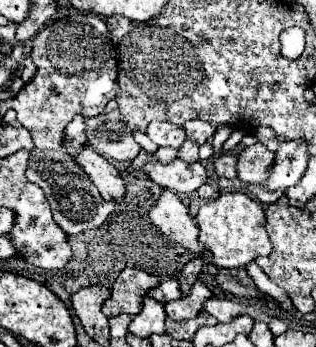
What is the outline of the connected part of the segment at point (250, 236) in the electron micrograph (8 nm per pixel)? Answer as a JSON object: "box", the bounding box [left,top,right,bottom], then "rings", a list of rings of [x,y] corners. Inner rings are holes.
{"box":[197,192,271,268],"rings":[[[225,192],[215,200],[201,206],[197,214],[199,240],[213,252],[213,264],[217,268],[245,268],[257,256],[269,256],[271,242],[265,230],[265,212],[259,202],[243,192]]]}

